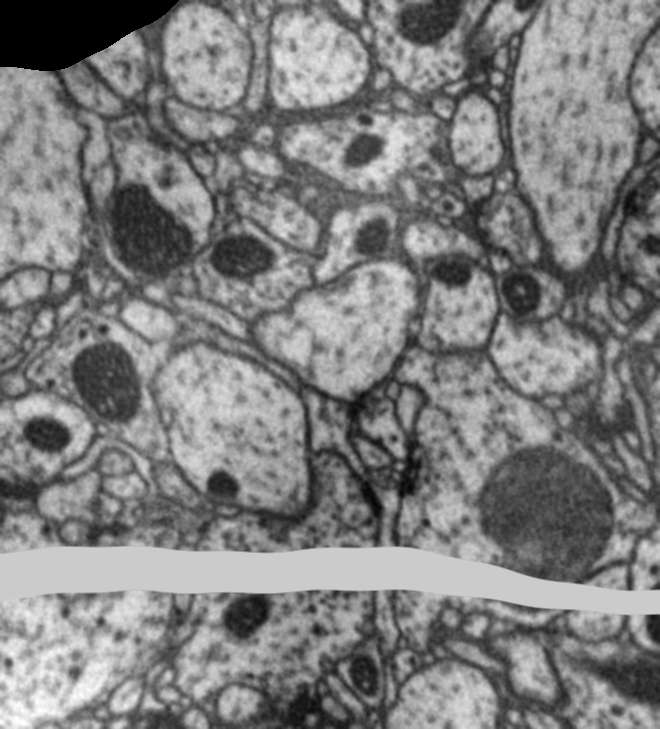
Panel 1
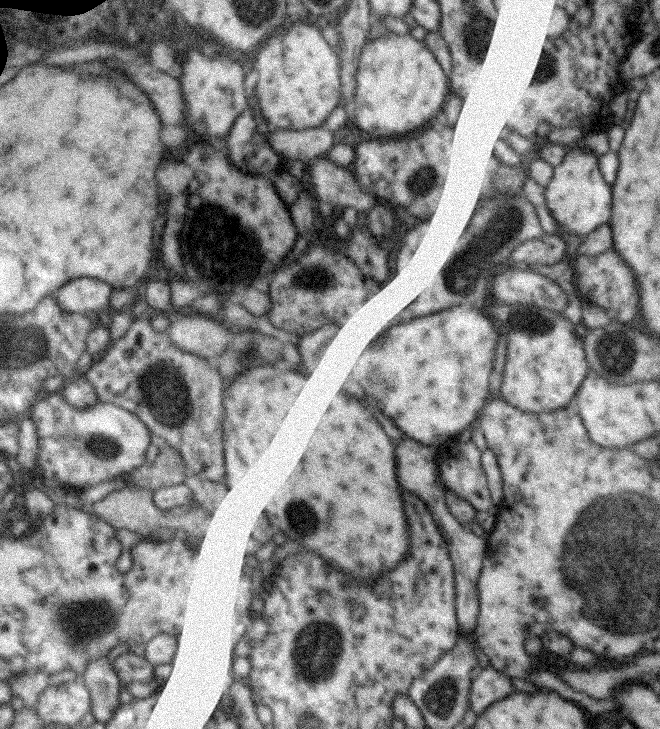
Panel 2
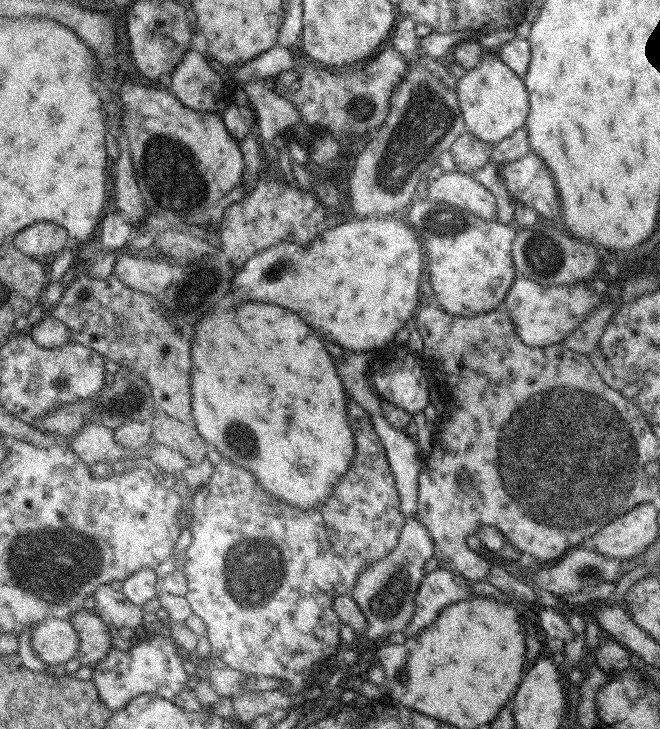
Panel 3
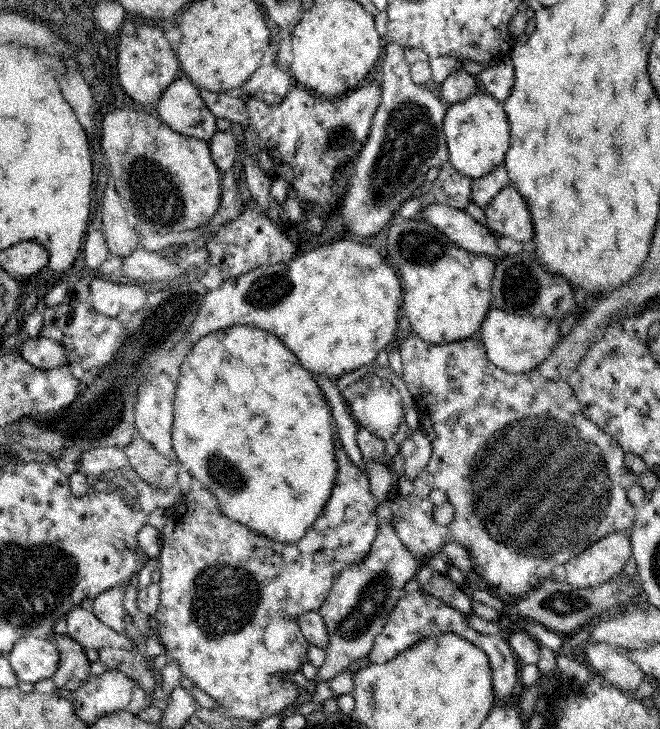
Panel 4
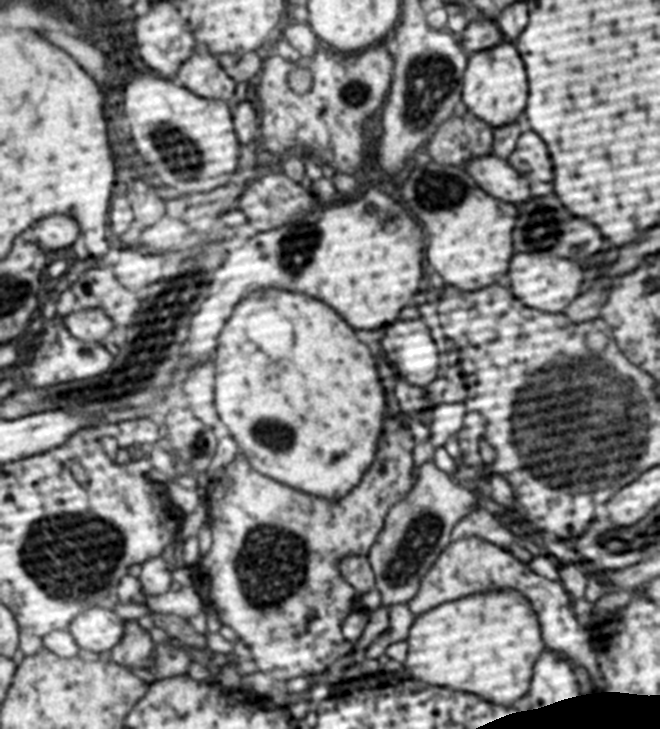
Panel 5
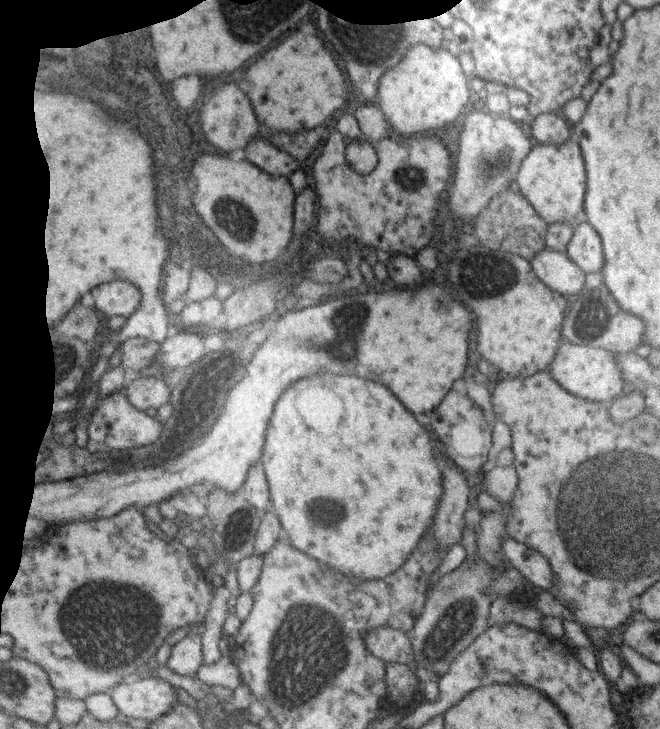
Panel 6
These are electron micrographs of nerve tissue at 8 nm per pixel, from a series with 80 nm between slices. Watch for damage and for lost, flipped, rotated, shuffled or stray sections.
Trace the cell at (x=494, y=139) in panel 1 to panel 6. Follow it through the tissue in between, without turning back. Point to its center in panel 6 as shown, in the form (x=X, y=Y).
(x=554, y=178)

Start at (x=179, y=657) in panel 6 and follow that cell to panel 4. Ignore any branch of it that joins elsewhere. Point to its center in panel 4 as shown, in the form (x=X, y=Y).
(x=109, y=607)

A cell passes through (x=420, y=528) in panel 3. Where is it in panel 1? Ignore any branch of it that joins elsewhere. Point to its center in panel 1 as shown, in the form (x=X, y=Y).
(x=363, y=673)

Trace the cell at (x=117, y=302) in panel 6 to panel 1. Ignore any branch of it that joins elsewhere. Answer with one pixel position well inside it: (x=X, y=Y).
(x=28, y=286)

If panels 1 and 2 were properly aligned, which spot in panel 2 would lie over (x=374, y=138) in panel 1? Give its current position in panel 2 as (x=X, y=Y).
(x=444, y=160)

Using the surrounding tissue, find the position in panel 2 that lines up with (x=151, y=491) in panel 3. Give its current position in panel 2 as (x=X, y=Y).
(x=178, y=556)

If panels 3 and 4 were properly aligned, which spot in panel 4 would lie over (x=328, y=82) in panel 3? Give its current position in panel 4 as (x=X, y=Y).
(x=312, y=105)

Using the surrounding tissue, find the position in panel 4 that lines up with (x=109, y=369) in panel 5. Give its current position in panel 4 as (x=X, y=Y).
(x=72, y=401)

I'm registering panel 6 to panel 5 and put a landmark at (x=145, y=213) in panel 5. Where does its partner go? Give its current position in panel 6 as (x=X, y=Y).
(x=200, y=283)

